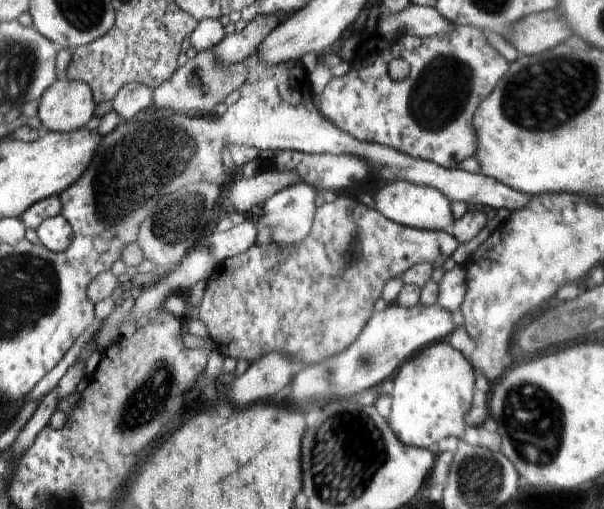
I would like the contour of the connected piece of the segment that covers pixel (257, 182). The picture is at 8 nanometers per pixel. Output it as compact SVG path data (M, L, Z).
M260 171L233 183L229 196L236 212L249 217L253 207L261 207L276 192L301 181L295 172Z

